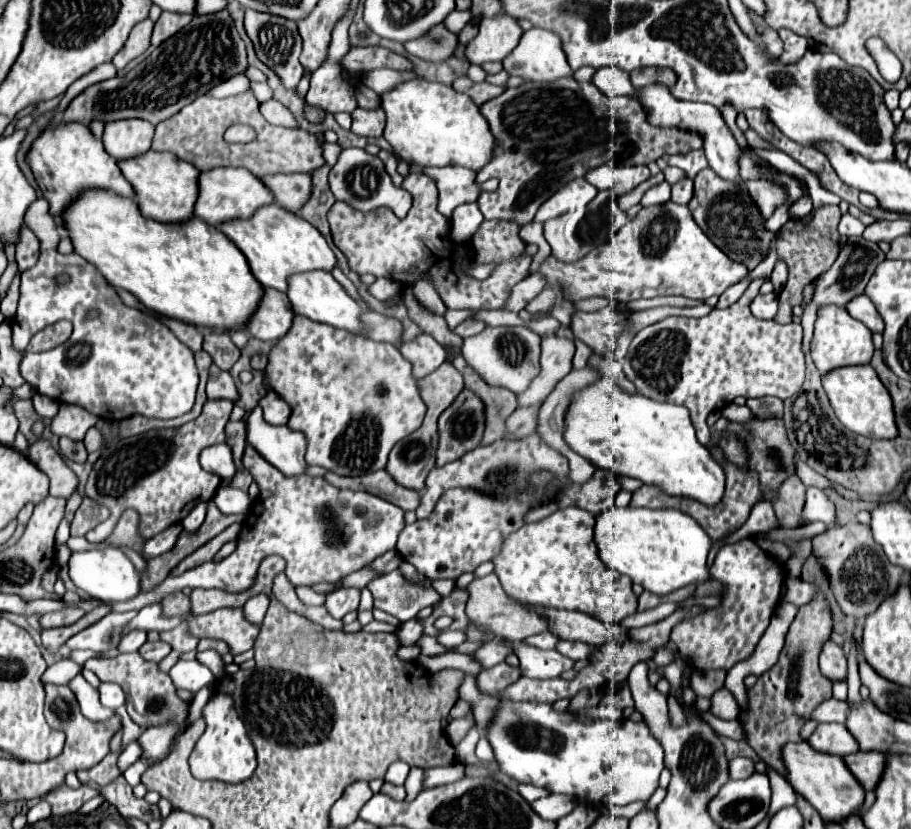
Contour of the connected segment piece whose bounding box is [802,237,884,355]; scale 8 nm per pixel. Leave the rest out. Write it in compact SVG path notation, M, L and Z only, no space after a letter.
M848 237L846 245L842 247L838 259L834 261L834 265L822 273L822 277L818 277L814 281L814 301L810 301L810 305L804 309L804 315L802 315L802 327L804 327L804 341L802 341L802 351L808 355L810 353L810 341L812 341L812 331L814 331L814 321L816 321L816 315L818 315L818 309L820 305L838 305L838 307L844 307L848 301L852 301L854 297L862 295L866 285L868 285L868 279L872 277L876 265L884 261L884 253L880 251L880 247L876 243L870 243L866 241L864 237Z

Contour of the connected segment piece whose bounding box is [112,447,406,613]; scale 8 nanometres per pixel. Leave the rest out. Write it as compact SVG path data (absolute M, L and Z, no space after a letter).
M246 447L242 463L254 475L260 487L260 499L242 523L236 551L220 563L204 563L178 577L170 575L158 587L140 593L136 599L112 603L112 611L140 611L148 603L160 603L166 595L182 591L184 587L218 587L232 593L244 591L254 583L258 563L268 555L284 557L286 575L296 587L322 581L336 583L366 567L378 555L394 549L400 531L406 527L400 507L366 491L338 489L324 481L324 477L284 477L274 465L262 459L254 447Z

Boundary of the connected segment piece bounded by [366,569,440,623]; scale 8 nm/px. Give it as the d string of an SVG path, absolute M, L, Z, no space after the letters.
M400 569L372 579L366 587L372 591L374 607L398 617L402 623L414 619L420 609L440 601L440 593L434 589L432 579L412 583Z

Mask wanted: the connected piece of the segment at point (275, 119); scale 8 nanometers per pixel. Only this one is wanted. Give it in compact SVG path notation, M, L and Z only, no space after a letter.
M266 101L260 105L260 111L264 113L266 121L272 125L280 125L280 127L298 127L294 115L280 103L280 101Z

